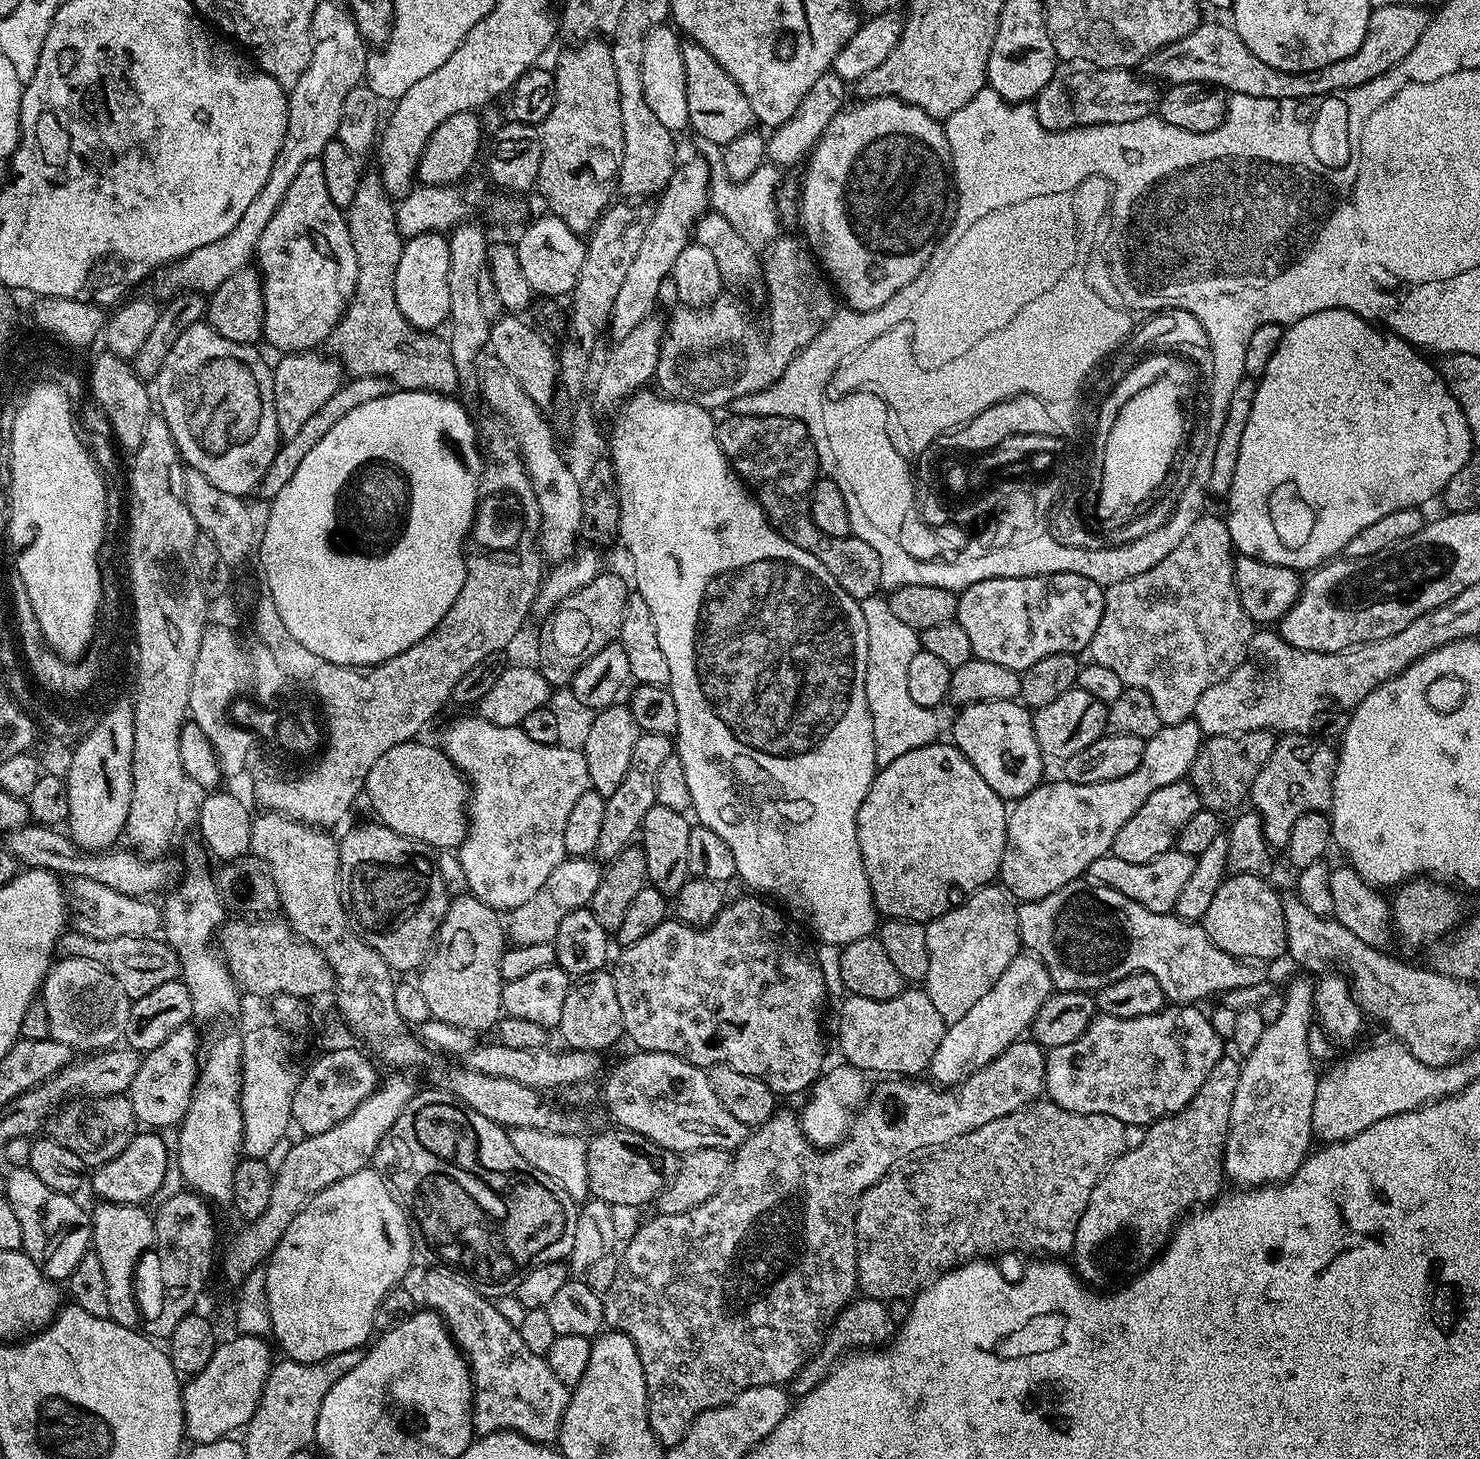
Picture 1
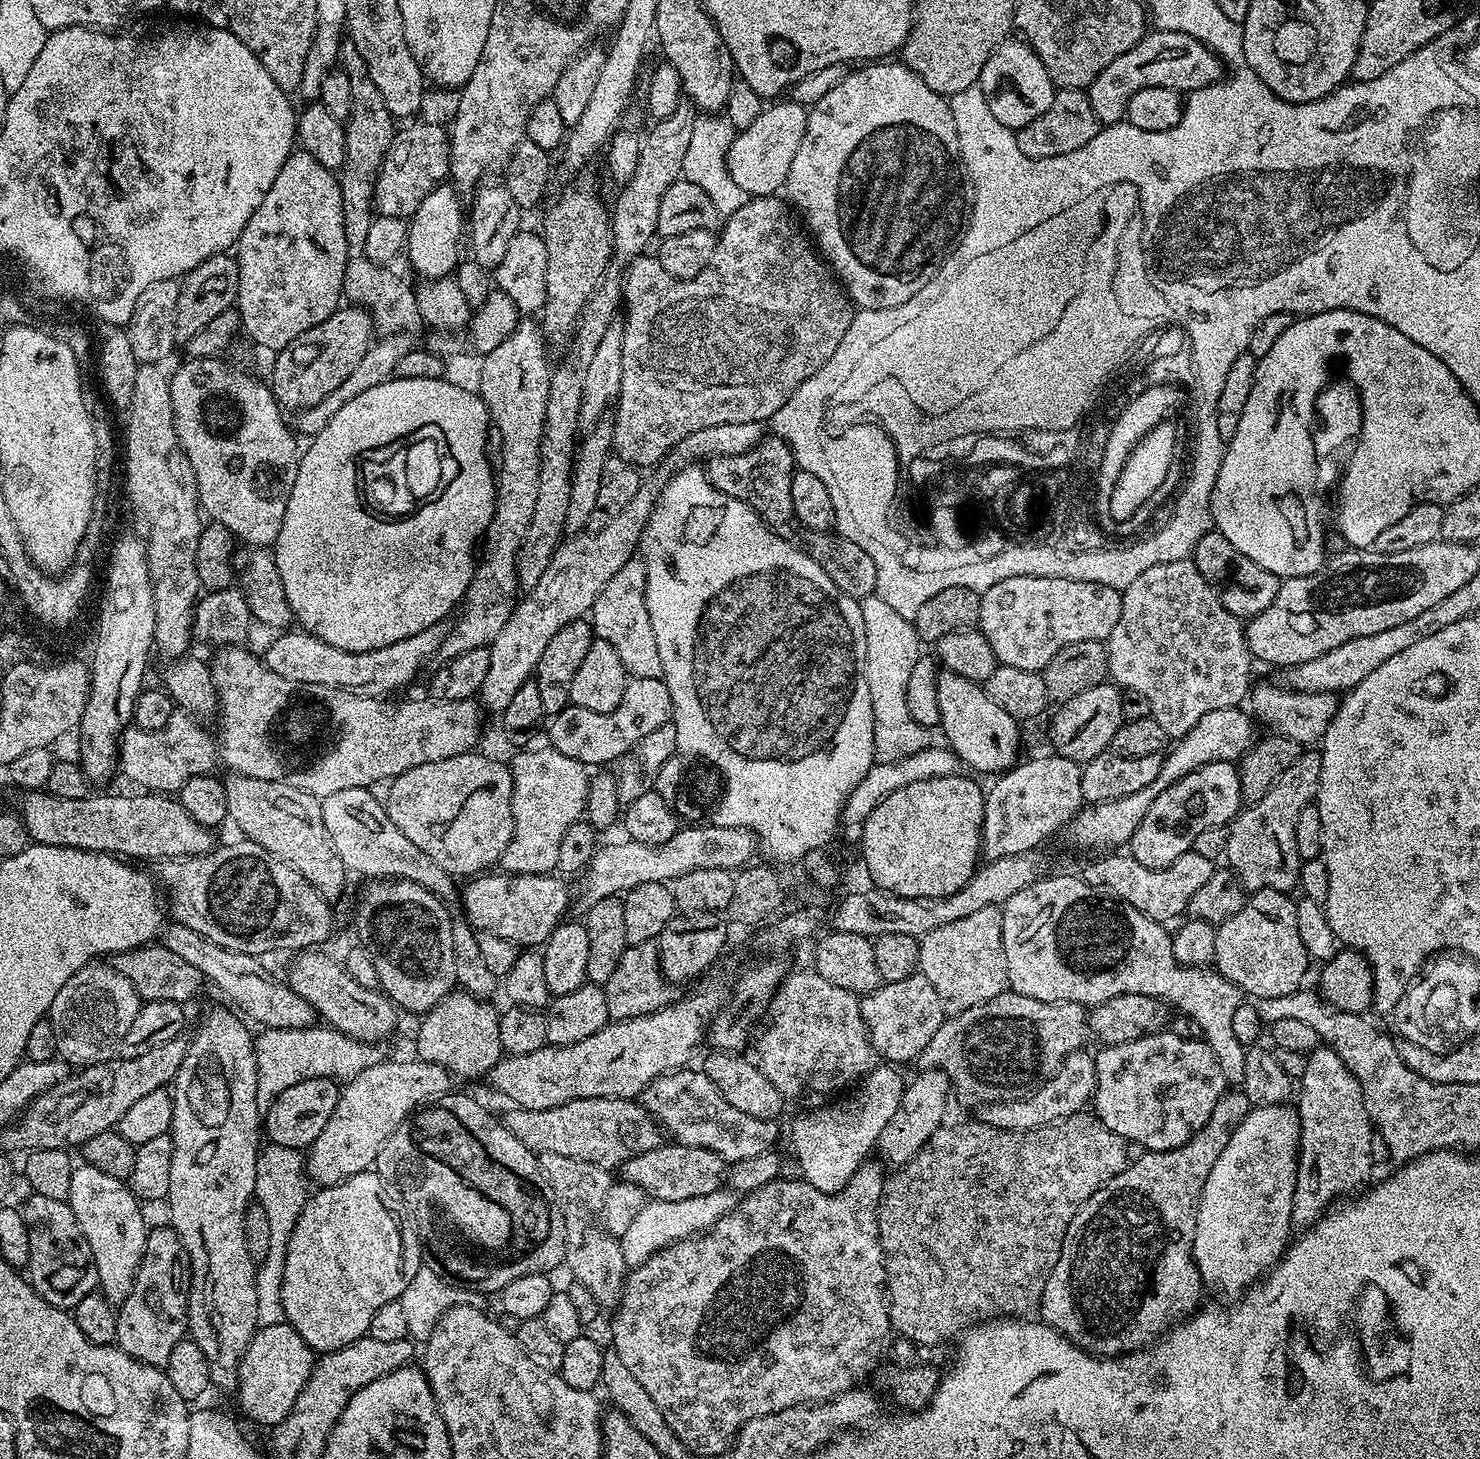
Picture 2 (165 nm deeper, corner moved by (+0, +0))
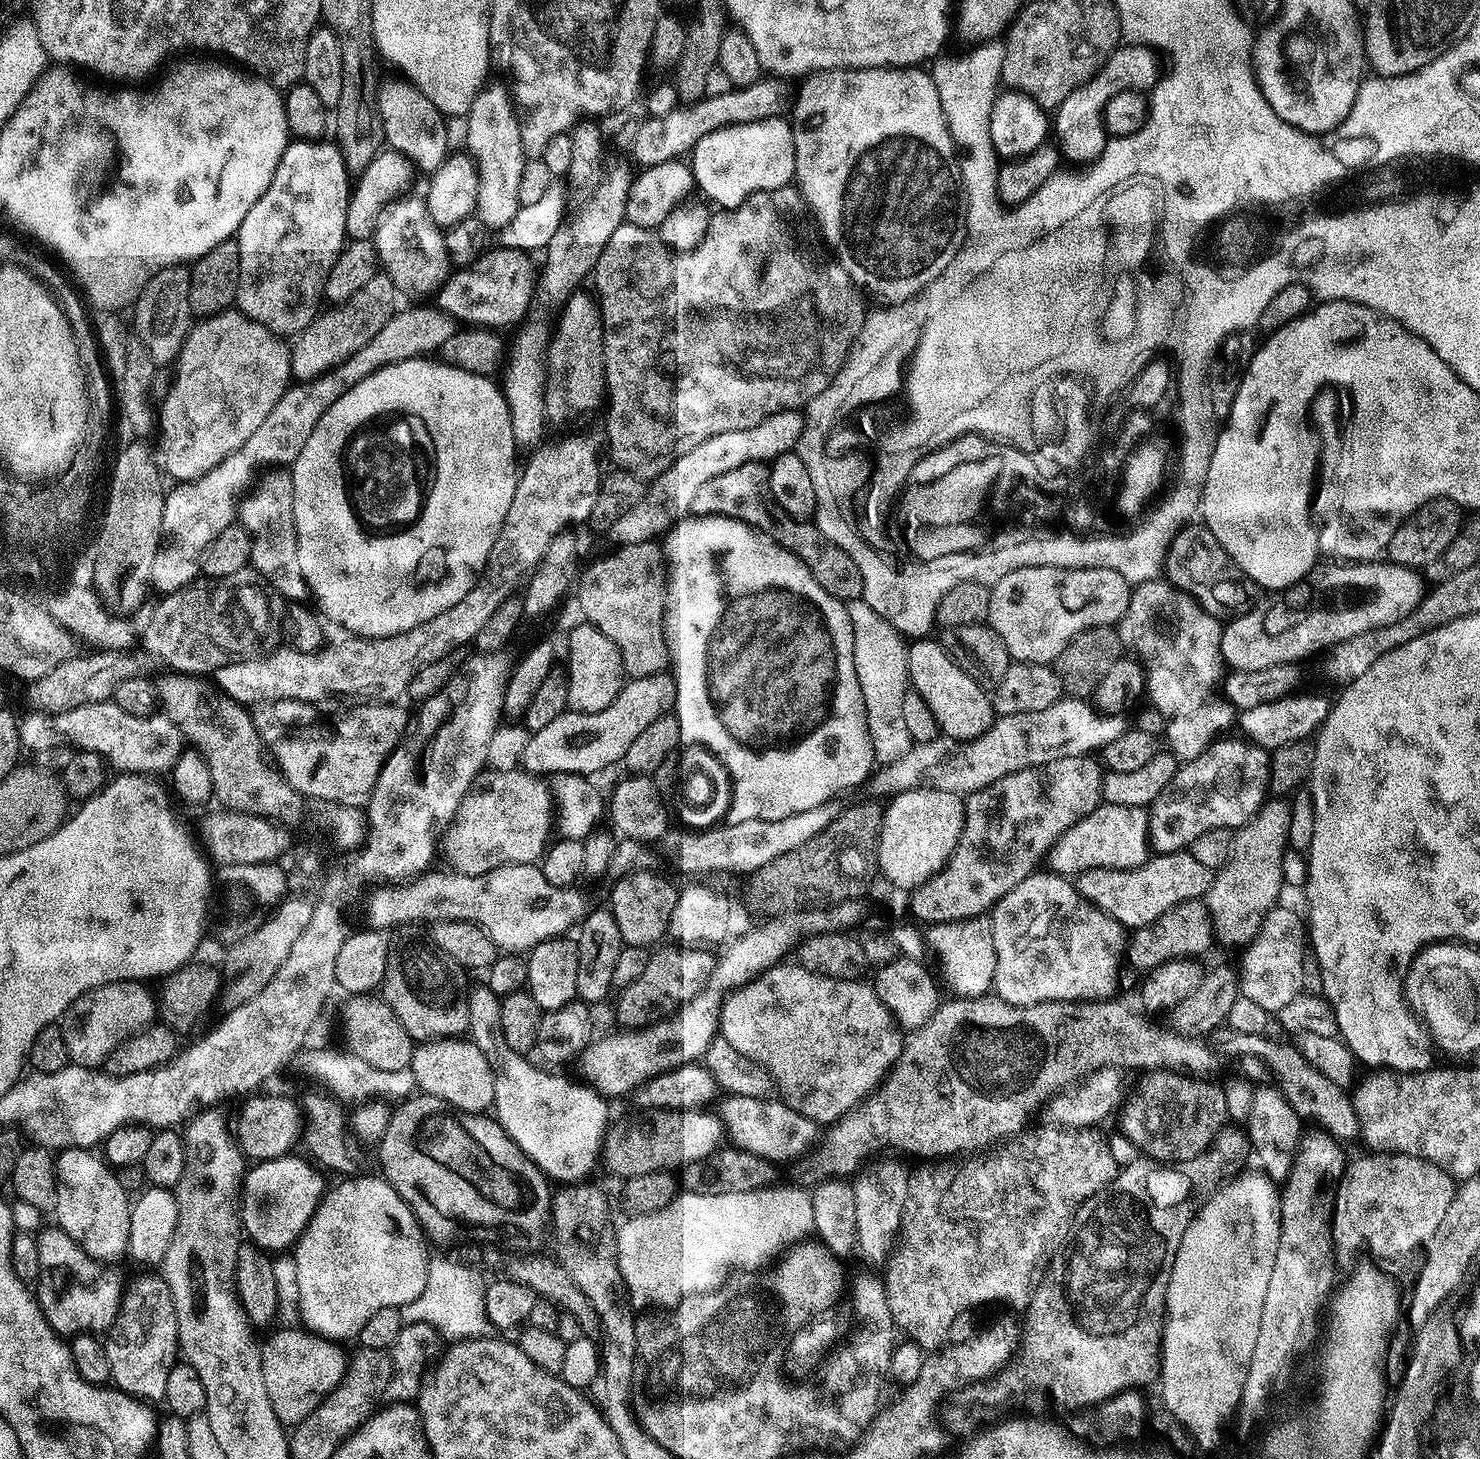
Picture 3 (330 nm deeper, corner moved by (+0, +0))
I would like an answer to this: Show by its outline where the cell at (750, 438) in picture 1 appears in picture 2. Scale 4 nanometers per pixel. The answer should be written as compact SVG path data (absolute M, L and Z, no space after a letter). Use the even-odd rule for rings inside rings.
M771 434L765 435L763 440L759 440L750 450L746 450L742 454L714 456L706 464L708 481L719 492L730 494L730 498L738 498L738 502L746 502L746 506L750 506L758 513L764 525L771 532L778 534L784 540L791 540L807 556L814 558L814 562L818 562L818 566L822 566L822 570L826 570L826 574L830 574L830 582L834 582L834 586L838 586L838 590L842 590L842 594L853 596L855 600L864 600L867 596L875 593L876 583L878 582L878 570L874 566L874 558L870 558L870 554L866 554L866 551L862 550L857 543L846 541L837 534L832 532L811 532L808 528L801 528L797 525L794 502L790 502L790 482L797 470L792 448L779 436Z

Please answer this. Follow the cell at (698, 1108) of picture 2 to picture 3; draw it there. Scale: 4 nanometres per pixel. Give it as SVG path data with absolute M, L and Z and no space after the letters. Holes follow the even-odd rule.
M731 1096L719 1101L718 1117L724 1124L727 1137L743 1152L758 1154L773 1162L795 1162L812 1151L818 1140L816 1121L806 1118L780 1098L759 1100L745 1096Z

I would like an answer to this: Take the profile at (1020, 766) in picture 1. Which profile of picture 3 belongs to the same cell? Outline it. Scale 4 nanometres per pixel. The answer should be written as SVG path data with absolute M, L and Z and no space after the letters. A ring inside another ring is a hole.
M916 638L907 645L911 691L917 692L922 702L930 706L943 735L951 740L974 740L987 731L994 719L989 693L948 657L939 639L932 639Z

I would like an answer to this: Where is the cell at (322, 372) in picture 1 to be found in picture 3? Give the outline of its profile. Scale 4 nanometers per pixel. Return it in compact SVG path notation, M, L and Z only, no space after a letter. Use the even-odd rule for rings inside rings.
M377 271L376 276L370 278L370 282L366 282L366 286L362 290L358 290L343 304L333 307L331 309L333 312L329 316L321 315L313 320L306 331L295 337L290 348L293 377L300 382L317 380L319 376L326 375L332 368L337 368L339 364L346 362L346 358L350 358L350 354L358 354L358 350L362 350L362 346L366 346L366 342L370 342L370 338L374 338L374 334L378 334L378 330L382 330L382 326L386 326L386 322L390 322L390 318L396 315L398 311L396 299L398 296L392 279L388 277L387 272Z

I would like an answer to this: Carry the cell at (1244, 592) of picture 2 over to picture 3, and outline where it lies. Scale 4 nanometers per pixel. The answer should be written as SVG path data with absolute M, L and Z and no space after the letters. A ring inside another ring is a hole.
M1203 523L1189 524L1174 538L1164 559L1163 575L1173 588L1188 593L1209 615L1221 622L1253 611L1253 589L1246 583L1236 563L1226 554L1218 538L1214 538L1214 534L1210 534L1210 530L1205 528Z

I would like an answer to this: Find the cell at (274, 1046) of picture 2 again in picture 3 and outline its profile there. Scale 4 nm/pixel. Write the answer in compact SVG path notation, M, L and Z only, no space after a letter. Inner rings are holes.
M334 1048L307 1049L302 1056L304 1060L304 1072L316 1080L326 1092L335 1096L342 1102L366 1102L370 1099L385 1098L391 1100L402 1100L411 1097L416 1087L416 1079L411 1067L398 1071L378 1070L368 1062L363 1062L350 1050L340 1051Z

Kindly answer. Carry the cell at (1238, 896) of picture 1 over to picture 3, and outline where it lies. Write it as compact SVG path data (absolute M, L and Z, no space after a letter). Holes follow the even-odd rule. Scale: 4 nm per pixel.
M1277 906L1265 918L1260 933L1243 949L1244 957L1238 967L1240 996L1262 1006L1269 1014L1278 1014L1305 987L1304 962L1306 959L1306 924L1296 912Z

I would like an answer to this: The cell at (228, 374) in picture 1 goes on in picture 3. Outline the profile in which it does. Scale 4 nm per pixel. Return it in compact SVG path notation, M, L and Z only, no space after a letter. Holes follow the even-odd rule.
M284 470L276 472L270 473L260 488L253 487L248 498L246 496L239 501L238 522L252 539L251 567L264 576L286 601L304 602L309 599L310 593L308 583L304 581L302 566L298 566L292 477Z

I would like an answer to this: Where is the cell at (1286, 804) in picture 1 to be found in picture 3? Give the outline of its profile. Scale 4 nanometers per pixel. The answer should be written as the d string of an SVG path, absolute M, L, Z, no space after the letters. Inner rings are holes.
M1268 798L1265 799L1264 805L1260 807L1258 814L1252 819L1251 824L1245 824L1243 828L1235 833L1232 841L1232 853L1226 863L1219 868L1219 870L1212 877L1212 886L1206 893L1206 903L1208 905L1208 915L1212 917L1212 930L1214 933L1214 940L1217 945L1219 943L1224 948L1237 948L1243 949L1245 946L1252 943L1252 939L1260 933L1260 928L1264 924L1264 920L1268 917L1269 912L1277 907L1280 896L1280 891L1285 891L1286 885L1283 876L1283 856L1288 848L1288 831L1290 830L1290 810L1292 809L1291 803L1284 798Z

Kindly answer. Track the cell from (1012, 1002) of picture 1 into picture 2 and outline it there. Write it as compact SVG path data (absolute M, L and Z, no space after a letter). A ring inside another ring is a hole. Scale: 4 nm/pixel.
M924 1070L919 1074L921 1076L917 1080L907 1081L901 1105L880 1136L878 1152L881 1152L892 1166L905 1164L914 1154L920 1152L945 1123L944 1111L948 1108L948 1092L950 1096L948 1075L935 1070Z

